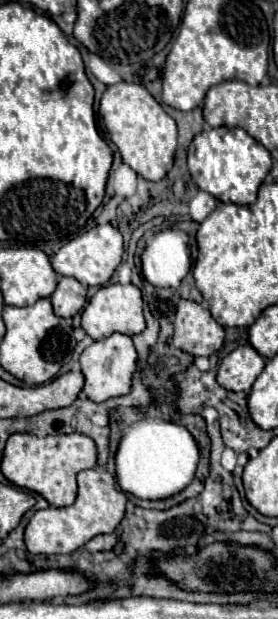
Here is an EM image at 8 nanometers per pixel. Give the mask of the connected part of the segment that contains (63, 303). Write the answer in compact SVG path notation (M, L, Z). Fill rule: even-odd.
M60 277L54 295L50 297L54 313L58 317L74 317L86 305L86 285L74 277Z

